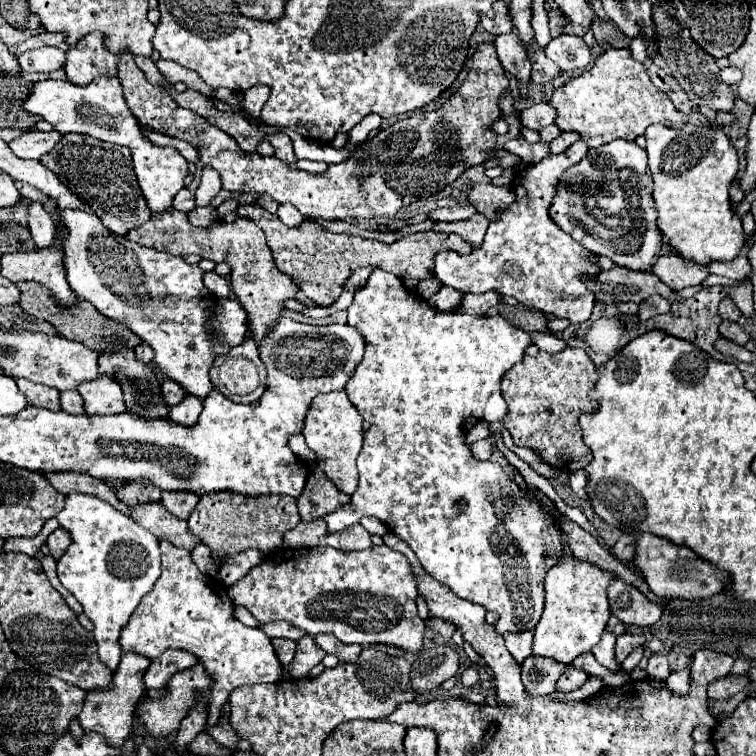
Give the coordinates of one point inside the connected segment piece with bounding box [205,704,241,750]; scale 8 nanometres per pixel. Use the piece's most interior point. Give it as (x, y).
(222, 732)

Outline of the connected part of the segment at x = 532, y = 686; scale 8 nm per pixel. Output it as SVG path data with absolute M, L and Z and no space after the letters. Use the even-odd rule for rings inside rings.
M529 656L523 660L521 668L521 680L527 692L533 696L543 696L555 690L555 682L563 674L565 664L557 664L557 660L549 660L543 656Z

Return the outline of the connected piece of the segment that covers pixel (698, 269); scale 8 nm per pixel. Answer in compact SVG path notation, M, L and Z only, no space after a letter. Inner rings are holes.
M673 254L661 256L651 268L651 272L657 274L667 286L671 286L677 292L687 286L701 284L709 276L705 264L693 264L693 260L681 260L681 256Z

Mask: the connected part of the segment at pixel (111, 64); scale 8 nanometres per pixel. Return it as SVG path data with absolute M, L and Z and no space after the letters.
M91 32L65 54L67 80L73 84L89 84L97 76L117 76L117 64L123 54L129 54L129 50L113 54L105 48L101 32Z

